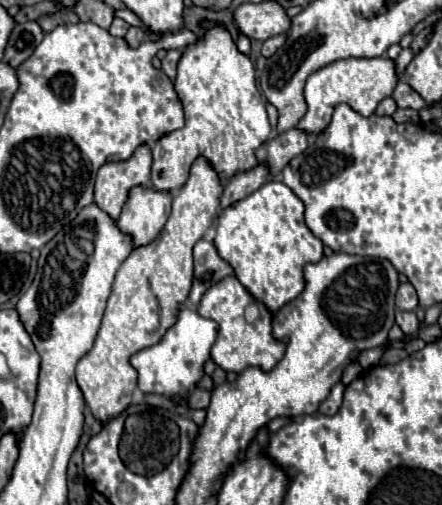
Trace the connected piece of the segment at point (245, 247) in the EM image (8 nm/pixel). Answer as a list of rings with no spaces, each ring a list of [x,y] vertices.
[[[277,179],[267,181],[261,189],[219,213],[215,247],[219,251],[219,257],[223,257],[233,267],[235,277],[241,281],[241,285],[251,293],[251,297],[255,297],[255,301],[267,305],[269,313],[277,313],[283,305],[287,305],[287,301],[293,301],[299,293],[303,293],[303,267],[307,263],[319,263],[323,257],[323,243],[303,221],[301,199]]]

